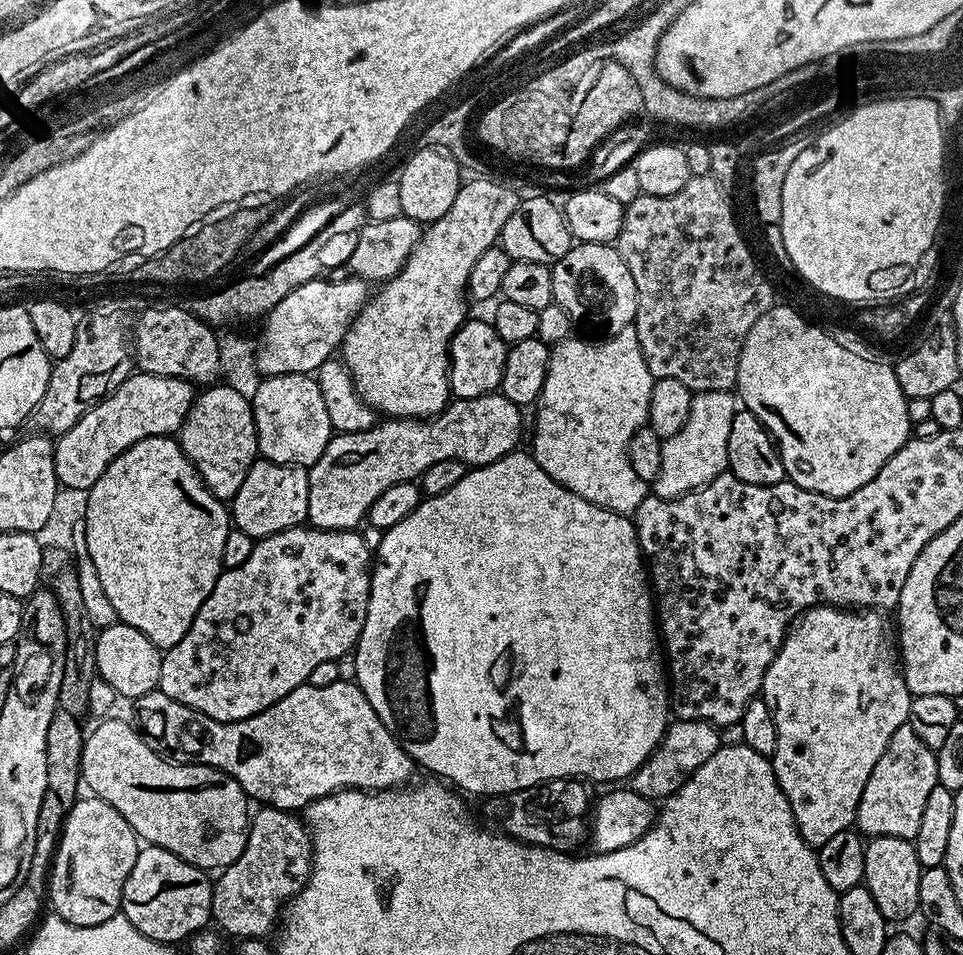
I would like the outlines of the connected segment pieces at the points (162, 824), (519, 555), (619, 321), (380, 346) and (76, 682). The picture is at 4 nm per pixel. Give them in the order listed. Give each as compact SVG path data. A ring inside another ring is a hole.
M101 719L97 723L100 725L93 732L89 731L84 741L80 775L86 788L92 791L89 793L95 799L105 800L114 806L114 810L126 818L128 825L145 845L170 850L170 854L190 862L196 868L229 868L242 854L248 841L250 797L242 790L242 786L238 786L234 778L217 768L208 768L205 764L173 762L165 758L148 745L151 743L131 723L128 725L124 720L112 719Z
M517 450L507 452L494 462L481 464L465 471L462 482L450 486L450 490L446 490L446 494L421 499L417 508L410 514L406 514L406 518L402 518L402 522L398 522L398 526L387 529L381 536L384 537L381 538L377 548L375 545L374 563L370 568L372 588L368 592L366 622L362 626L360 641L357 642L354 649L354 680L366 694L370 706L374 706L378 718L382 718L386 730L390 730L390 734L394 734L394 738L404 747L406 754L411 756L419 767L421 764L422 767L429 768L436 775L433 777L455 786L461 793L473 792L474 795L480 796L479 798L506 796L508 793L518 790L539 788L553 780L579 778L584 782L589 782L588 780L624 782L636 775L637 770L650 758L653 750L660 745L670 723L670 680L666 675L665 661L658 651L658 620L654 615L654 592L650 587L646 561L640 551L640 541L636 538L635 523L625 513L611 512L602 506L594 506L590 502L586 502L586 498L578 498L578 494L574 494L563 488L558 482L554 482L554 478L550 478L550 474L546 474L546 470L542 470L542 466L538 466L538 462L531 459L527 451Z
M577 243L562 259L551 265L554 278L554 301L570 314L570 318L580 327L589 328L589 333L603 334L605 337L617 336L624 328L633 327L636 319L636 291L634 278L626 270L626 262L616 253L615 247L608 244Z
M472 180L461 183L458 198L442 218L423 229L420 241L397 276L383 281L380 288L356 315L342 345L342 359L352 371L360 396L377 413L388 418L431 418L450 403L450 349L456 331L466 319L464 300L470 278L470 266L499 241L506 218L514 214L521 197L512 188L496 180Z
M56 547L44 548L39 576L41 585L47 591L55 593L56 600L63 611L67 632L66 662L63 666L62 688L59 691L60 707L80 720L89 713L90 686L93 685L98 673L95 652L96 629L90 621L86 606L83 605L73 551Z

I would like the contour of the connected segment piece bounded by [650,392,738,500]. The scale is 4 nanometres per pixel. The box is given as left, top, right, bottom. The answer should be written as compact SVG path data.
M698 392L693 395L690 418L686 426L674 434L674 438L664 441L662 446L662 470L658 478L650 482L651 495L667 500L676 500L687 492L693 492L703 484L709 484L716 476L721 476L728 466L728 447L730 446L730 425L738 411L738 400L732 392Z

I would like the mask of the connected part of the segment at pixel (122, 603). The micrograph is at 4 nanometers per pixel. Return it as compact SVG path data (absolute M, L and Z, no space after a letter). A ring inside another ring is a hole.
M172 436L146 438L142 442L130 446L130 450L126 450L118 458L114 458L114 462L110 462L110 466L106 466L102 478L98 478L98 482L94 482L94 486L88 489L88 494L89 505L86 506L82 525L82 546L88 551L94 562L94 570L98 570L98 578L102 581L102 590L106 590L106 598L110 598L110 606L114 606L117 621L134 626L134 630L146 634L146 638L150 638L150 642L154 642L156 647L161 650L174 647L184 637L186 630L190 630L202 602L206 602L206 598L210 598L210 590L214 590L224 568L222 549L230 527L230 512L225 501L219 500L205 486L204 479L196 473L196 468L188 460L188 455L180 449L179 443Z

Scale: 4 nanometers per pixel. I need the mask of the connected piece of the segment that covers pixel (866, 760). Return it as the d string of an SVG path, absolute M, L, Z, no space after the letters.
M839 606L809 608L791 625L788 635L784 637L783 646L776 652L775 658L770 662L764 675L762 699L772 707L774 722L778 726L778 746L776 753L770 758L772 769L782 794L786 794L786 798L790 802L790 810L794 814L794 822L798 826L802 838L816 850L819 850L826 842L830 842L830 838L834 838L834 834L842 834L842 830L855 825L858 802L862 802L862 790L866 790L866 782L870 778L870 774L874 774L874 766L878 766L878 758L882 758L882 750L886 750L890 738L894 738L894 730L898 730L898 726L908 722L913 695L904 681L897 633L894 631L893 625L892 628L888 625L888 620L884 616L887 615L876 610L849 610Z

